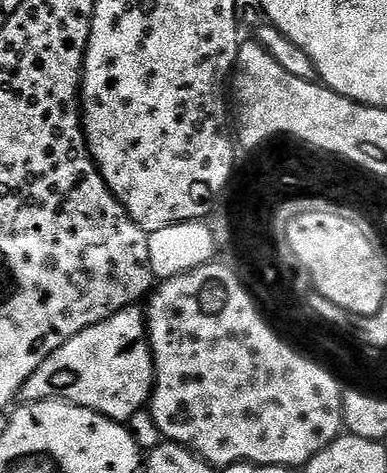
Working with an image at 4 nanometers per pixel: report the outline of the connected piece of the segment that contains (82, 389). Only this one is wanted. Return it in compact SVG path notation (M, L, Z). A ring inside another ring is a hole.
M139 308L119 309L102 323L83 329L70 338L65 345L58 347L26 379L18 394L24 403L33 401L68 401L71 405L86 407L100 413L111 421L131 422L131 417L139 409L147 406L152 392L152 350L148 346L146 334L146 317Z

